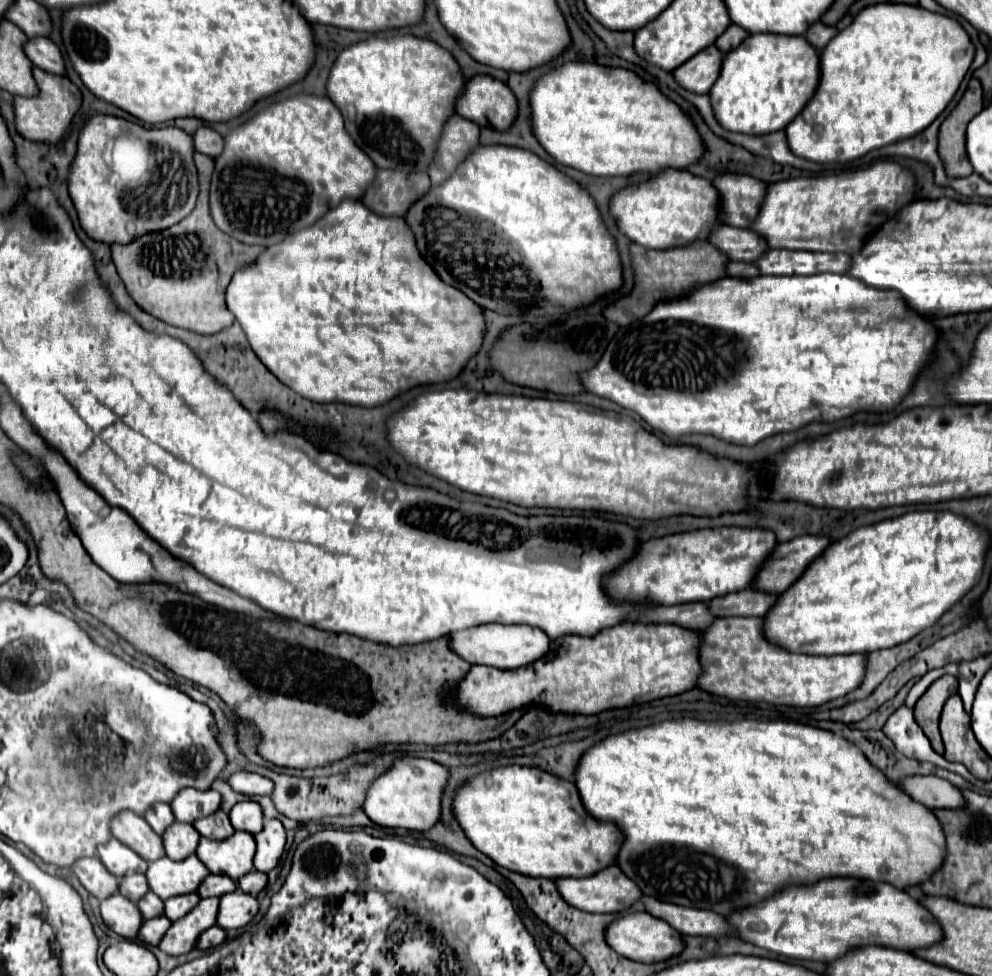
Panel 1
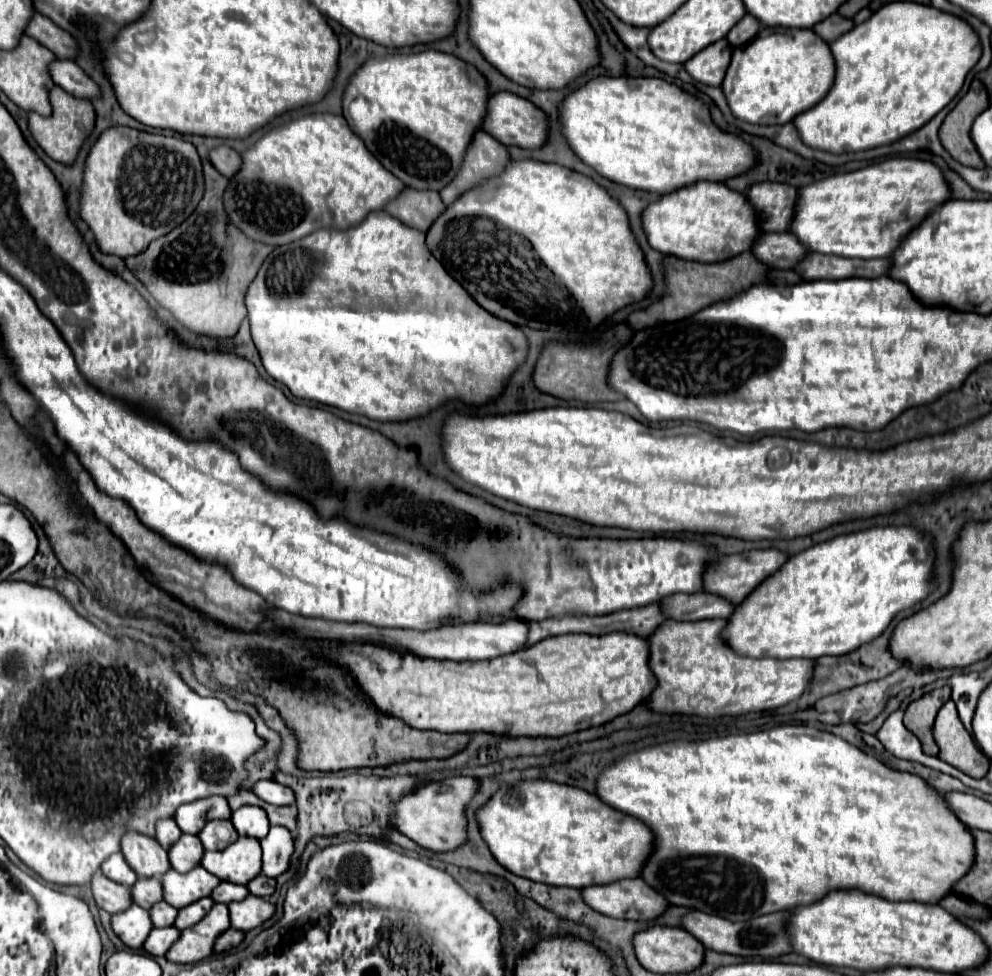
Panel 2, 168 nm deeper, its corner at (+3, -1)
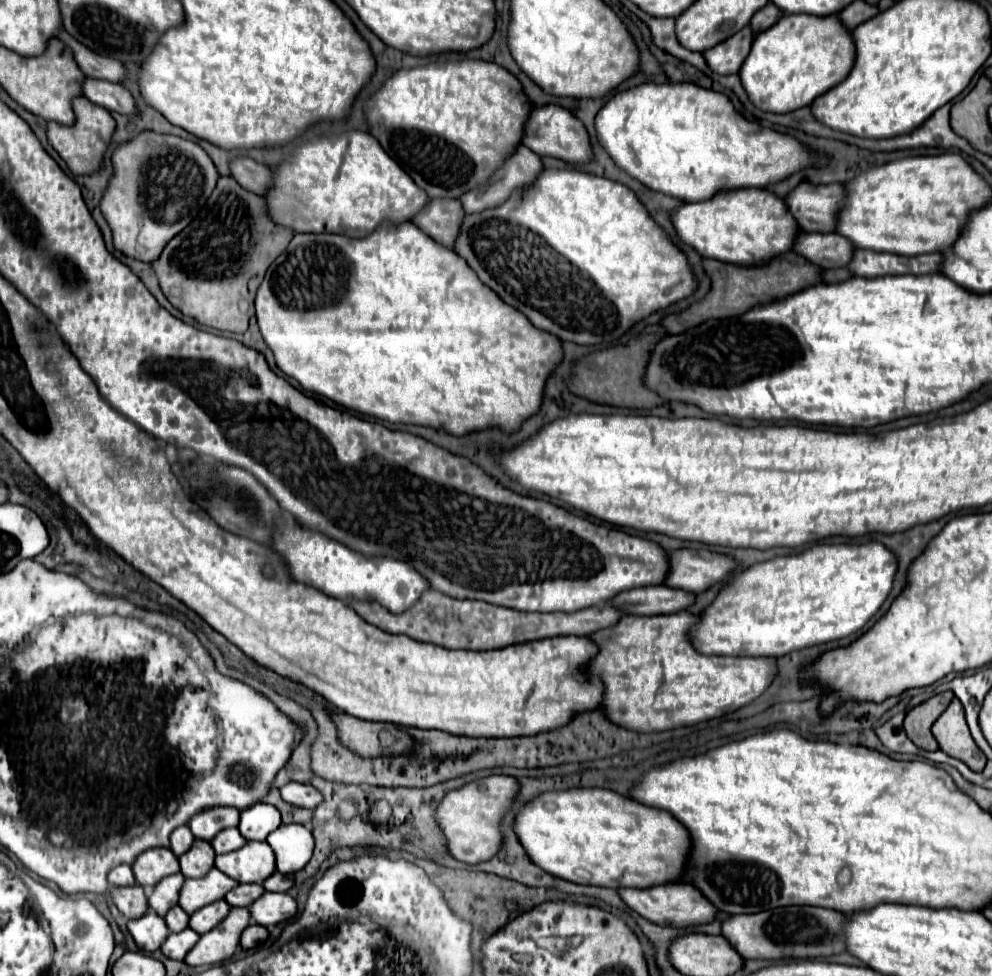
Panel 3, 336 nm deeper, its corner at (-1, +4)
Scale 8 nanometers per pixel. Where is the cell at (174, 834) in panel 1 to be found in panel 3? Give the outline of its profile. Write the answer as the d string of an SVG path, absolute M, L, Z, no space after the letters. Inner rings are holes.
M196 840L194 846L180 856L180 866L182 866L182 874L186 878L202 878L204 874L210 872L210 868L214 868L214 850L208 842L204 840Z

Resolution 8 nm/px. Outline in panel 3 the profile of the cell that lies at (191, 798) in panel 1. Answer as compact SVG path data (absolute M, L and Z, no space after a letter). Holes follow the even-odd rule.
M212 808L196 814L190 820L190 830L198 840L210 842L220 830L234 828L240 822L240 812L236 808Z

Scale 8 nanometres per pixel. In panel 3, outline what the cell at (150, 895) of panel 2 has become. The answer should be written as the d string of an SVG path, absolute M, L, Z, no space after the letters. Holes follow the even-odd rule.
M172 874L164 878L162 882L158 882L158 886L152 890L152 894L148 896L148 904L158 916L164 918L166 912L178 904L178 894L180 894L184 880L186 878L182 874Z

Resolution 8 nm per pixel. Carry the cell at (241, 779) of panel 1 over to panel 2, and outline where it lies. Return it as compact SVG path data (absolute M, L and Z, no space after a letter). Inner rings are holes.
M256 781L252 785L252 791L266 803L272 803L272 805L292 805L294 803L294 795L288 787L276 783L276 781Z

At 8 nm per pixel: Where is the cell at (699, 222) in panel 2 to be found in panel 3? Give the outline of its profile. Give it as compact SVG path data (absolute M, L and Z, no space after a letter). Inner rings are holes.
M760 188L718 192L710 200L684 204L674 210L672 222L678 236L702 256L738 266L766 264L774 256L792 250L792 242L796 242L796 234L800 234L796 220L788 206L784 206L784 198Z

